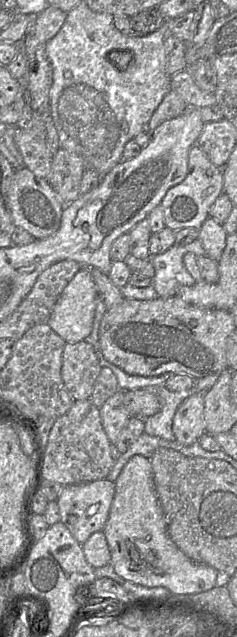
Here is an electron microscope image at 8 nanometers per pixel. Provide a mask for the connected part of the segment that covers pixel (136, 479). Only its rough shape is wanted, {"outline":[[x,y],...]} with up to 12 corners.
{"outline":[[149,459],[115,480],[103,533],[124,580],[175,595],[218,571],[168,535]]}

